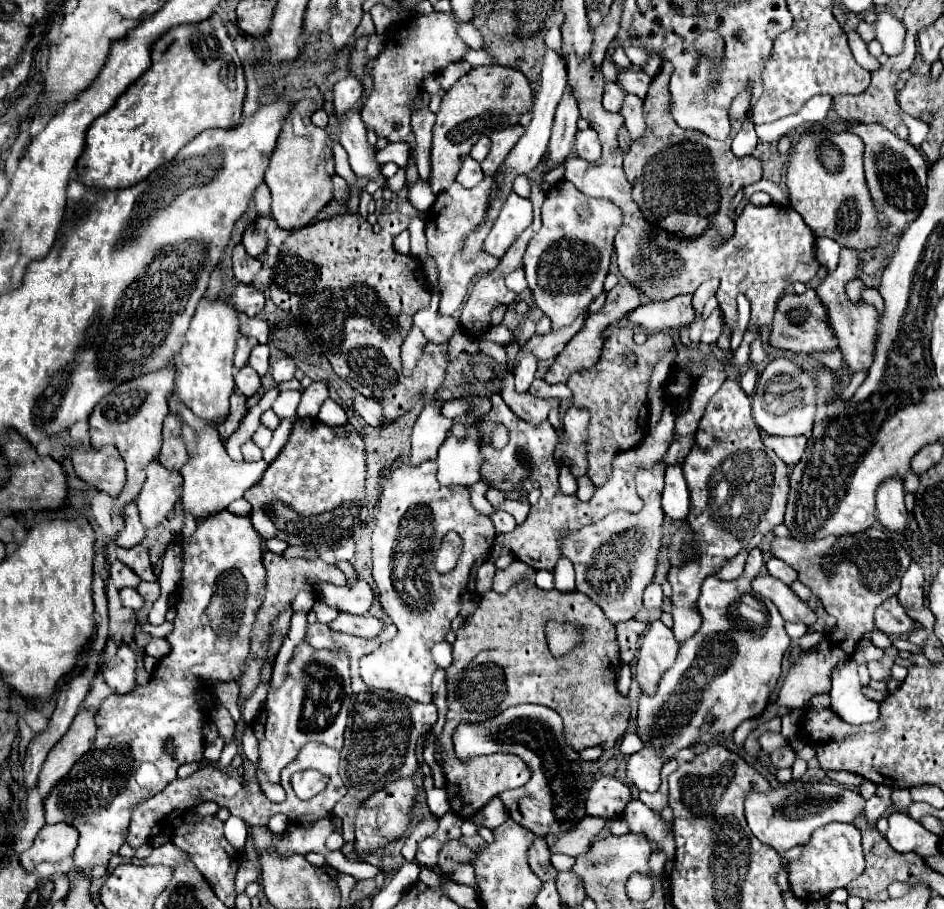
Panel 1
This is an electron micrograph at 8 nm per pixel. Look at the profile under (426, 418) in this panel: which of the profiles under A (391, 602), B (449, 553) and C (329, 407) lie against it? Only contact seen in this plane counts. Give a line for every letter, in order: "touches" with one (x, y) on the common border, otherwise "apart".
A: touches (420, 463)
B: apart
C: apart

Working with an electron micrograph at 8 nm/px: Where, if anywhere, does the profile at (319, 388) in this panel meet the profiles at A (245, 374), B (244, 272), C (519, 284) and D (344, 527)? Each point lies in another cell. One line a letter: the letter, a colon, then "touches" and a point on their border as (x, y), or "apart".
A: apart
B: apart
C: apart
D: touches (307, 417)

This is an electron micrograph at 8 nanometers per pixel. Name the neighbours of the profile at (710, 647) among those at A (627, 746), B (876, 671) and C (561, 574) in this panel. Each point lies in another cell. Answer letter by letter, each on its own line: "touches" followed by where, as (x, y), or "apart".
A: touches (643, 743)
B: apart
C: apart

